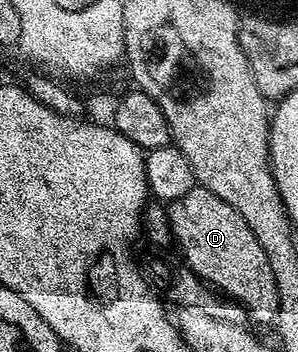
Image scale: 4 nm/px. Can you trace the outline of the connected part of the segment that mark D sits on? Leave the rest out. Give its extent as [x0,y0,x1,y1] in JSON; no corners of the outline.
[167,186,279,324]

